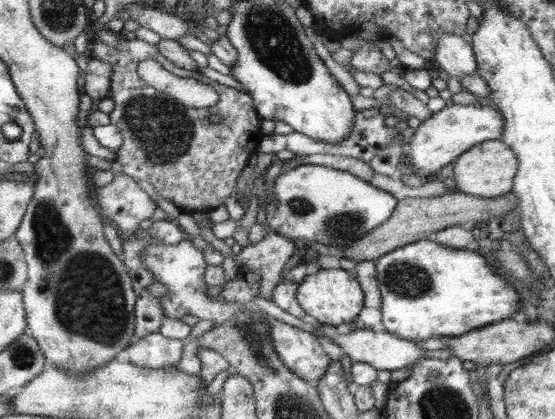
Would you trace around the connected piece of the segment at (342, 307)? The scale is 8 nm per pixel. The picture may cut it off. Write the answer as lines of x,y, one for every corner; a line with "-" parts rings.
342,268
320,269
317,274
307,276
297,287
296,299
299,301
299,305
303,307
308,319
313,318
314,322
333,325
334,327
355,321
364,308
364,294
360,282

